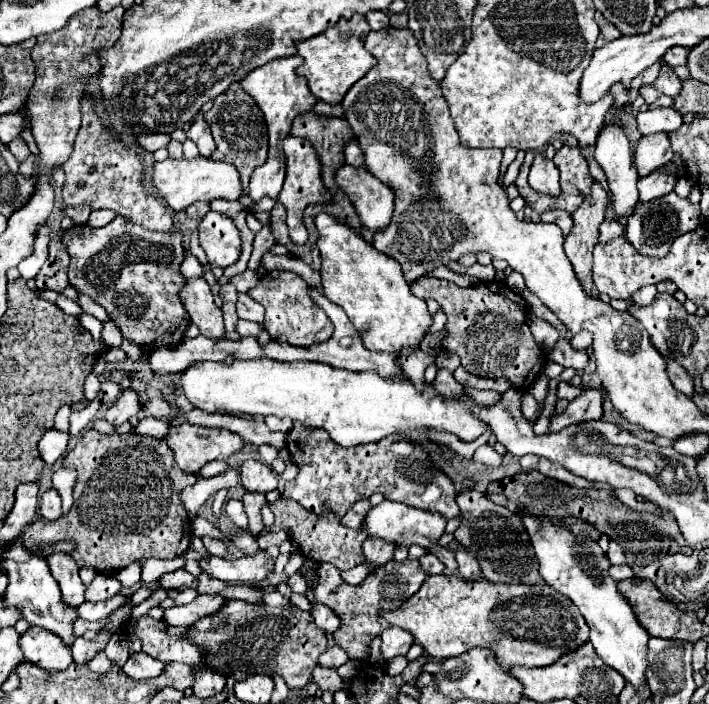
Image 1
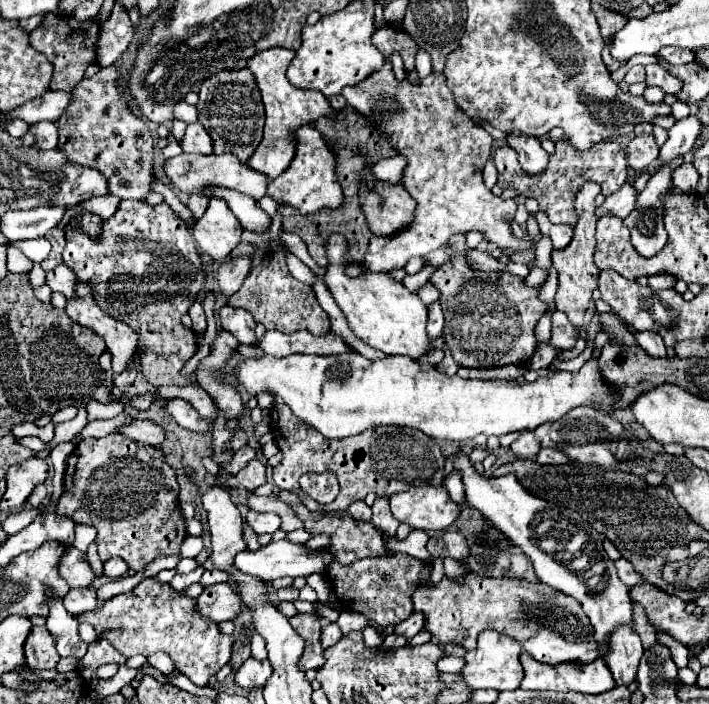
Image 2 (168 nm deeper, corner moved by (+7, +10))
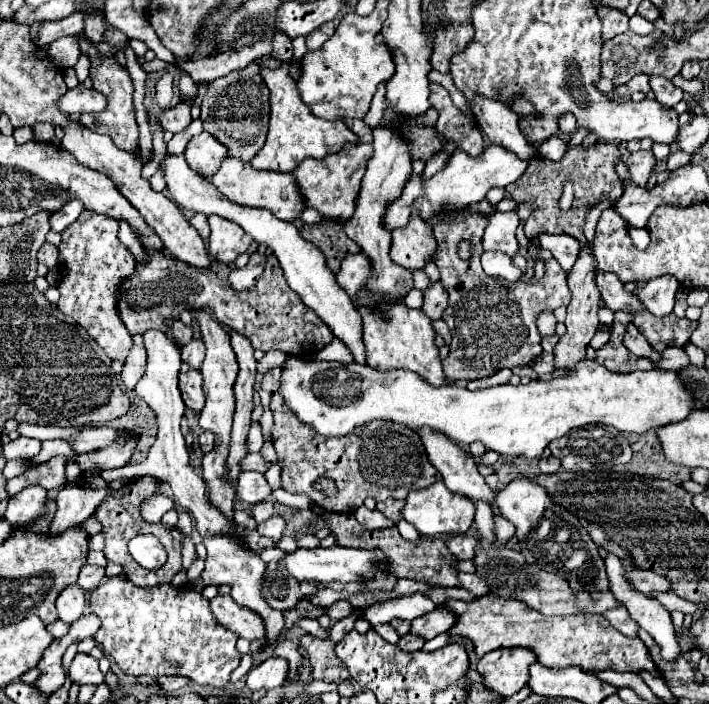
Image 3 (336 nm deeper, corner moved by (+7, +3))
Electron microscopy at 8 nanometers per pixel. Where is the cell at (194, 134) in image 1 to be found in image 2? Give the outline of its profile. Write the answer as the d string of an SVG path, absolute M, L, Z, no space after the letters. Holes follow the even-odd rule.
M199 122L187 124L185 136L181 140L181 148L183 148L183 152L197 152L197 154L211 154L213 152L211 138Z

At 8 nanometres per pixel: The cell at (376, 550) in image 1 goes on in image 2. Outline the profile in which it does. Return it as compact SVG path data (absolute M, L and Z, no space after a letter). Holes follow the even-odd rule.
M383 496L383 498L377 498L375 504L371 506L373 508L373 516L371 516L371 524L387 534L387 536L395 536L395 530L399 526L399 522L391 516L391 510L389 510L389 498Z

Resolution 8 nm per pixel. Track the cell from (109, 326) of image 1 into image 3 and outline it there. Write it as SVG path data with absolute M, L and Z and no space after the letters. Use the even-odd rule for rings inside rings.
M87 209L77 217L75 223L63 229L63 241L59 245L61 281L57 285L57 289L61 287L61 297L57 307L65 315L73 317L79 325L83 325L111 359L125 361L129 349L133 347L133 339L117 313L117 287L123 279L135 273L135 259L131 251L121 245L117 231L117 221Z

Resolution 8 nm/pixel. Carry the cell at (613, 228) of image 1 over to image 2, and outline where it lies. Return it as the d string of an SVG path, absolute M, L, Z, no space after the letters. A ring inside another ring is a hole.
M625 182L619 192L605 198L605 204L597 208L597 216L607 216L609 214L609 216L617 216L617 218L623 220L633 210L635 198L637 198L635 188L629 182Z

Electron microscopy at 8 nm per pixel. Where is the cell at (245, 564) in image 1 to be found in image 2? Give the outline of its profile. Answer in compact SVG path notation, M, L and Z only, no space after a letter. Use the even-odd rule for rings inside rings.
M289 540L271 542L259 550L241 550L233 564L237 570L257 576L261 580L275 580L281 576L307 576L313 572L325 572L333 556L325 552L317 556L305 550L303 544L291 544Z

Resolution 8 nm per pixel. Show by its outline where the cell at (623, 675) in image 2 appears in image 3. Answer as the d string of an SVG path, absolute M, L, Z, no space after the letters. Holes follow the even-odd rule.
M619 605L619 607L615 607L615 609L609 609L609 611L605 611L603 615L605 615L605 619L607 619L617 631L621 631L623 635L627 635L627 637L635 637L635 635L637 635L639 625L629 617L629 613L627 613L627 609L625 609L623 605Z

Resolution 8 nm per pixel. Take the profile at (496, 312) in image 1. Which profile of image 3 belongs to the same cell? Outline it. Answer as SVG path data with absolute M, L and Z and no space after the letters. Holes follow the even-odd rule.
M463 213L449 221L437 221L433 225L433 235L439 243L437 267L441 271L441 281L449 291L449 305L443 311L443 321L453 333L451 351L443 359L443 369L451 381L473 381L497 373L503 367L517 367L533 363L541 353L541 335L537 331L535 319L545 309L565 307L571 301L567 287L567 273L557 265L557 261L545 261L545 275L539 279L509 283L501 277L489 277L481 267L483 255L483 231L489 223L487 215ZM461 239L471 241L473 257L463 261L457 255L457 245Z

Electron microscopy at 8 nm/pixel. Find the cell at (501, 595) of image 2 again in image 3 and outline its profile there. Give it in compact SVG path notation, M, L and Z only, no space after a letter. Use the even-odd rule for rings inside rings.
M495 593L479 597L471 603L449 599L445 607L457 613L457 625L449 631L449 635L451 637L461 635L471 639L479 657L501 647L527 647L537 653L539 663L543 663L545 667L577 665L583 671L603 671L603 669L631 671L631 673L649 671L651 675L661 677L645 643L639 637L625 637L623 633L613 629L603 615L545 617L539 611L529 609L523 601L503 599L497 597Z

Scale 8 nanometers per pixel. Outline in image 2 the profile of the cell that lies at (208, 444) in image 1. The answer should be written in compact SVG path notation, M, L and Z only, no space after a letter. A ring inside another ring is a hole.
M135 420L129 426L125 426L125 432L129 438L143 442L143 444L151 444L151 446L161 446L165 442L165 428L157 422L151 420Z

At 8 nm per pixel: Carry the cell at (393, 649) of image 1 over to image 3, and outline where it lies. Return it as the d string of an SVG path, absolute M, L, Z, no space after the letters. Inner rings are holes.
M439 607L413 619L411 633L421 635L425 639L433 639L439 633L447 633L455 623L457 623L457 615L445 607Z

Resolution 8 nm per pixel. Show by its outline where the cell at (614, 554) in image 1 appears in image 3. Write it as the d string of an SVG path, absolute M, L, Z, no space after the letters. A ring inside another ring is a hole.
M607 555L605 567L615 599L629 611L631 619L657 641L663 659L675 661L681 655L681 649L677 645L669 611L657 599L645 597L643 593L633 593L633 589L625 585L625 575L621 573L621 561L617 561L617 557Z

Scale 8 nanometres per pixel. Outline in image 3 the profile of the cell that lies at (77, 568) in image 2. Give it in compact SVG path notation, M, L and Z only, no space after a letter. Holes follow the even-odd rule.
M85 565L83 569L81 569L81 577L79 577L79 587L83 587L83 589L87 589L87 591L91 591L91 589L95 589L101 581L105 579L105 567L97 567L97 565Z

